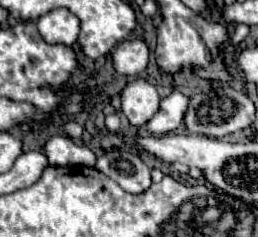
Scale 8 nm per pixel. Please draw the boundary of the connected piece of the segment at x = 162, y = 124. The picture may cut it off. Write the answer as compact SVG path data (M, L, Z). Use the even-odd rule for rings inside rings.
M174 90L170 96L166 96L160 104L158 114L148 122L148 130L152 134L168 134L182 126L182 118L186 116L186 106L190 98Z

